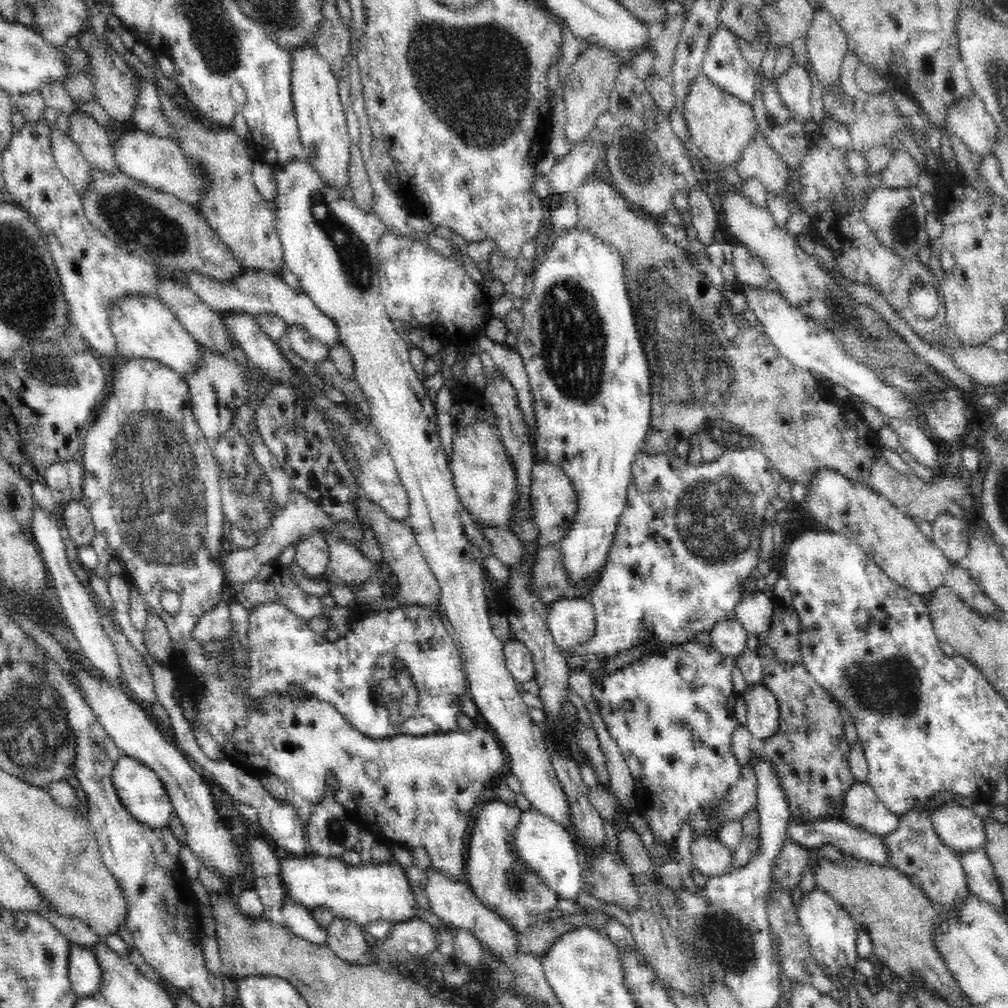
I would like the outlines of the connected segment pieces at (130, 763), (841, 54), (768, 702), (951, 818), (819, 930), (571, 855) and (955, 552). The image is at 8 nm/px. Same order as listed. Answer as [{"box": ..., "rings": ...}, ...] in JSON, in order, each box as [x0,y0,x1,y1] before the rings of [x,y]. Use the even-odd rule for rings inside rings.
[{"box":[110,753,175,831],"rings":[[[122,753],[113,764],[110,777],[121,805],[136,822],[157,831],[169,828],[169,820],[173,818],[175,809],[171,803],[171,797],[164,788],[164,783],[150,767],[138,762],[138,759],[132,758],[132,755]]]},{"box":[804,9,849,87],"rings":[[[824,9],[815,10],[804,39],[806,41],[805,51],[809,55],[808,60],[813,66],[819,84],[825,87],[832,83],[840,83],[841,62],[846,57],[846,53],[849,52],[849,47],[846,35],[844,35],[844,31],[840,28],[834,15]]]},{"box":[742,684,780,751],"rings":[[[763,684],[747,688],[742,694],[746,702],[746,726],[751,734],[751,750],[759,751],[762,742],[778,734],[780,705],[778,699]]]},{"box":[931,801,988,855],"rings":[[[948,801],[931,811],[931,823],[936,834],[956,855],[985,852],[988,835],[983,818],[976,815],[971,804],[966,807]]]},{"box":[797,887,860,974],"rings":[[[815,887],[810,892],[803,894],[797,913],[800,925],[813,948],[814,957],[826,967],[826,970],[834,971],[838,968],[847,974],[856,968],[856,964],[860,960],[857,945],[858,924],[827,890]]]},{"box":[514,809,584,901],"rings":[[[534,809],[522,812],[522,820],[514,838],[514,851],[518,851],[520,857],[524,858],[526,863],[531,864],[535,872],[539,872],[539,876],[545,879],[561,899],[573,901],[583,892],[584,870],[576,839],[556,819]]]},{"box":[932,514,969,565],"rings":[[[946,514],[933,527],[932,541],[952,563],[963,565],[969,545],[969,528],[964,521]]]}]

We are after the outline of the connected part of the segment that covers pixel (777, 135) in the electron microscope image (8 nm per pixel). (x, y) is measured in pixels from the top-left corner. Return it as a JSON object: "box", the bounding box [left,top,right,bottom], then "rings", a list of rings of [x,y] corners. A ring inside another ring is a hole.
{"box":[750,72,806,170],"rings":[[[756,72],[756,100],[750,104],[754,108],[754,118],[763,134],[768,148],[777,154],[792,170],[800,170],[806,156],[806,137],[804,123],[788,120],[786,124],[771,126],[766,116],[766,108],[762,102],[760,76]]]}

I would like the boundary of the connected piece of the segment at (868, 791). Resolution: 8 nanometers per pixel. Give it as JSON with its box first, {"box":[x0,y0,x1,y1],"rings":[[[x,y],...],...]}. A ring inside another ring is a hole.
{"box":[832,780,900,837],"rings":[[[855,780],[844,796],[844,803],[846,808],[841,808],[841,804],[832,804],[832,811],[838,813],[837,820],[844,820],[883,837],[896,832],[900,826],[900,815],[890,812],[878,800],[867,780]]]}

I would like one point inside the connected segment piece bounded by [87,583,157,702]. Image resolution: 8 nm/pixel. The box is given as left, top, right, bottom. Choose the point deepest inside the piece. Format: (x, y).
(133, 667)

